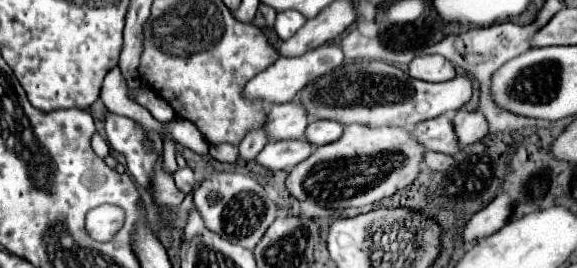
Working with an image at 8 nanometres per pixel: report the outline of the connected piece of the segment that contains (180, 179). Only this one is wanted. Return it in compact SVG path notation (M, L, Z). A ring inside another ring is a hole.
M185 166L185 168L179 168L179 170L173 174L173 178L175 178L175 184L177 184L177 188L179 188L181 192L185 192L185 194L189 194L189 192L195 188L193 170L191 170L189 166Z

